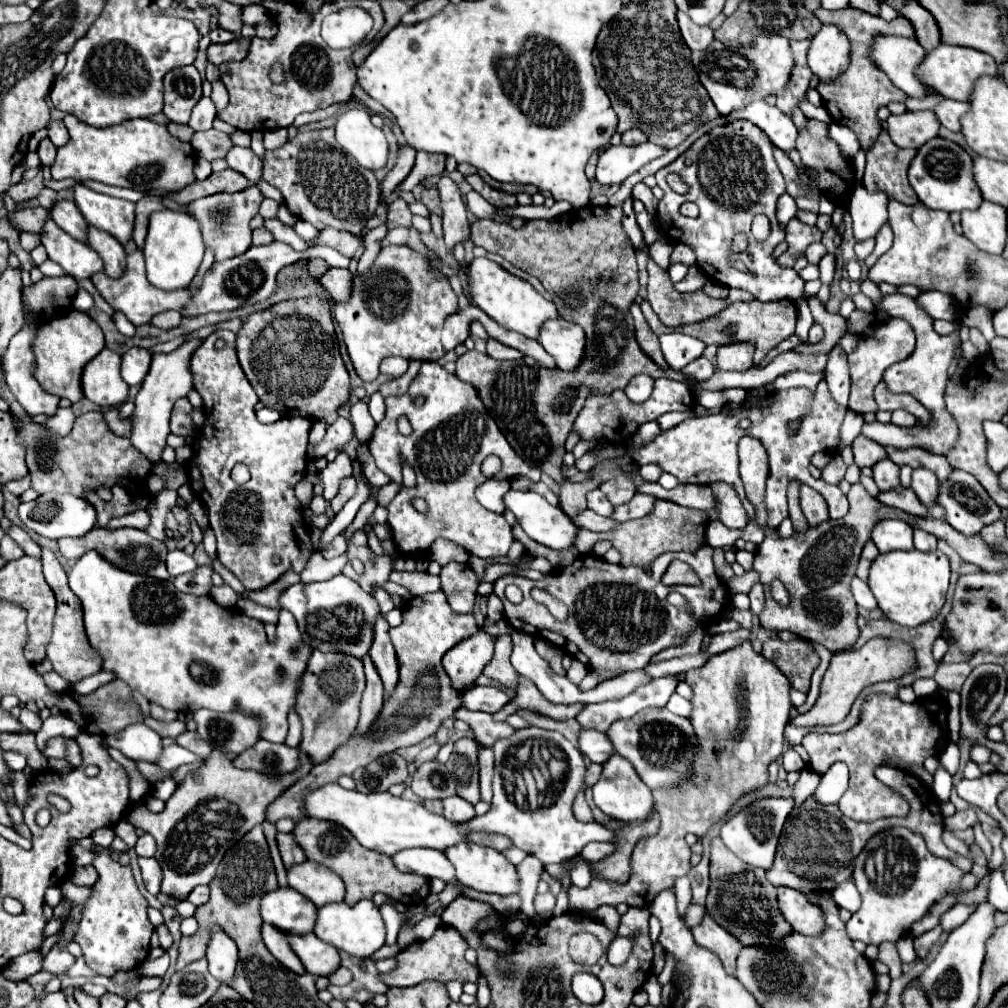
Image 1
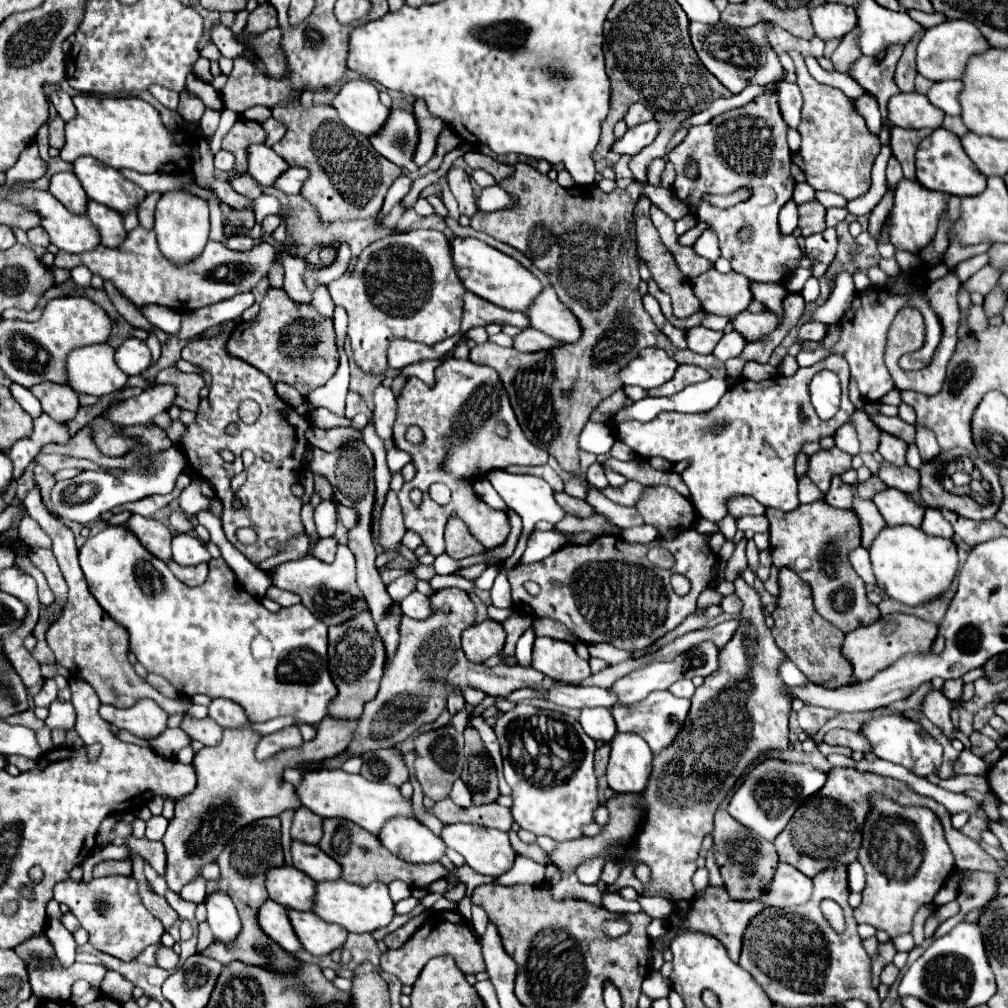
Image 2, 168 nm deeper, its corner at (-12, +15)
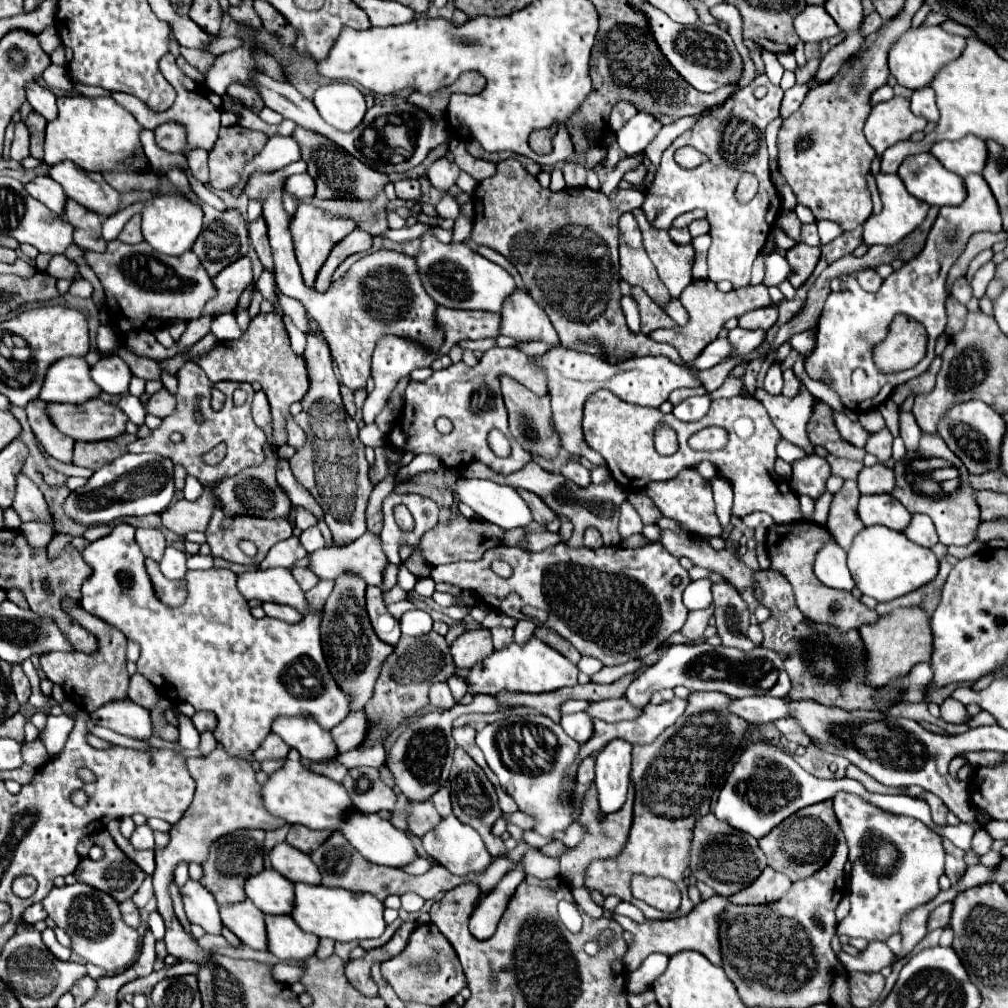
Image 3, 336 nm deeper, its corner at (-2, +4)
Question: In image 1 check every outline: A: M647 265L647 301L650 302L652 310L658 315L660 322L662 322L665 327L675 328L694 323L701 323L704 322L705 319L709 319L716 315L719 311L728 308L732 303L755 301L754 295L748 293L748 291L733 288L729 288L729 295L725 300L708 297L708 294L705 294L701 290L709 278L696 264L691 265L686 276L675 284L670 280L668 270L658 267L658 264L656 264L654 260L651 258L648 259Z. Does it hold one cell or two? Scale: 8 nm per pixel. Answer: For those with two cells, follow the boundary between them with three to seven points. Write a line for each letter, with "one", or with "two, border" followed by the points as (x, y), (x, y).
A: two, border (674, 284), (680, 292), (700, 290)

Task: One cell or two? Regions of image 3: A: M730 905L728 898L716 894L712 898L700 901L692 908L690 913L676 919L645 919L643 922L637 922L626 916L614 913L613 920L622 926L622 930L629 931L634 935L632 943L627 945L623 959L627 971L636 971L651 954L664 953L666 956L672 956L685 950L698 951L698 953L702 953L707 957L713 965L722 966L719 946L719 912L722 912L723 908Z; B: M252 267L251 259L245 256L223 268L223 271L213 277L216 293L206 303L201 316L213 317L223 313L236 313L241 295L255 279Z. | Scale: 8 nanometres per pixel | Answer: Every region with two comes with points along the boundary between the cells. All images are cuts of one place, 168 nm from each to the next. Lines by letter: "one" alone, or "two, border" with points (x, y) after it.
A: one
B: one

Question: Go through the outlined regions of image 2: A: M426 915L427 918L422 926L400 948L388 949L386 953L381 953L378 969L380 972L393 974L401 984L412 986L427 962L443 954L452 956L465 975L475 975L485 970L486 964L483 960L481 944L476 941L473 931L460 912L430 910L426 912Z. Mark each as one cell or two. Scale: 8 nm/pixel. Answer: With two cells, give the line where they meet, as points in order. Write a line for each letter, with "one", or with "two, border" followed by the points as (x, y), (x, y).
A: one

